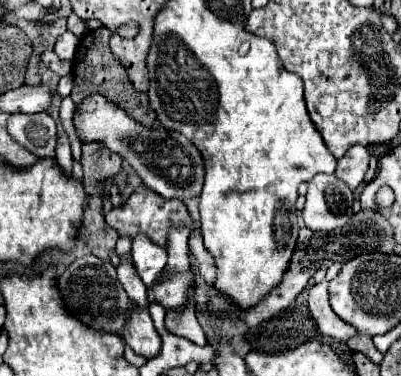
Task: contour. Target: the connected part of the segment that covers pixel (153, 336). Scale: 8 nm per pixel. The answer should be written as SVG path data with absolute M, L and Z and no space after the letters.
M133 302L133 314L129 314L129 322L125 322L123 340L127 346L131 346L137 354L143 354L145 358L153 358L159 354L161 338L145 306Z

